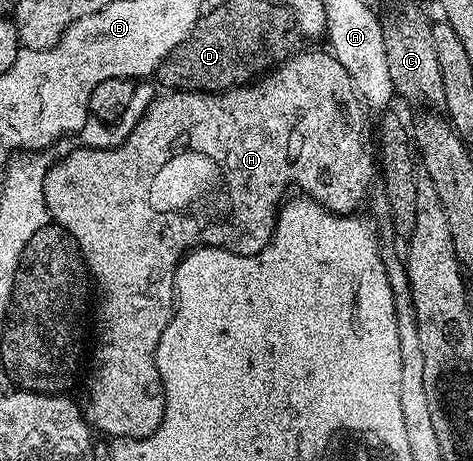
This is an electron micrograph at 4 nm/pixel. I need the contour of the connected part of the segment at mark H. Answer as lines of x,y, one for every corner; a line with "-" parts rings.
307,51
304,55
296,53
282,64
281,69
266,72
254,80
253,85
228,89
222,93
208,93
198,89
175,89
170,93
163,93
167,95
161,96
140,117
139,124
128,133
124,143
119,143
116,147
83,147
80,151
69,152
60,163
52,162
48,166
45,177
47,214
68,231
73,241
77,241
92,280
95,283
103,280
102,285
97,287
97,295
103,300
99,303
99,332
95,335
95,368
92,369
91,380
87,383
87,400
82,400
81,403
83,418
96,432
104,431
107,435
115,435
111,437
116,440
144,439
159,428
159,422
165,413
165,389
161,373
155,364
155,350
161,341
161,333
165,333
167,328
163,311
171,313
175,310
175,270
179,260
188,251
196,247
220,247
234,255
261,253
261,249
265,249
265,245
269,245
273,237
280,206
288,194
283,183
291,182
307,198
316,199
326,211
335,215
352,214
358,208
355,206
362,201
363,194
364,199
368,194
371,159
367,156
367,127
363,124
362,113
359,112
361,103
355,94
355,86
349,73
345,73
345,65
341,65
341,61
337,61
334,55
323,51

